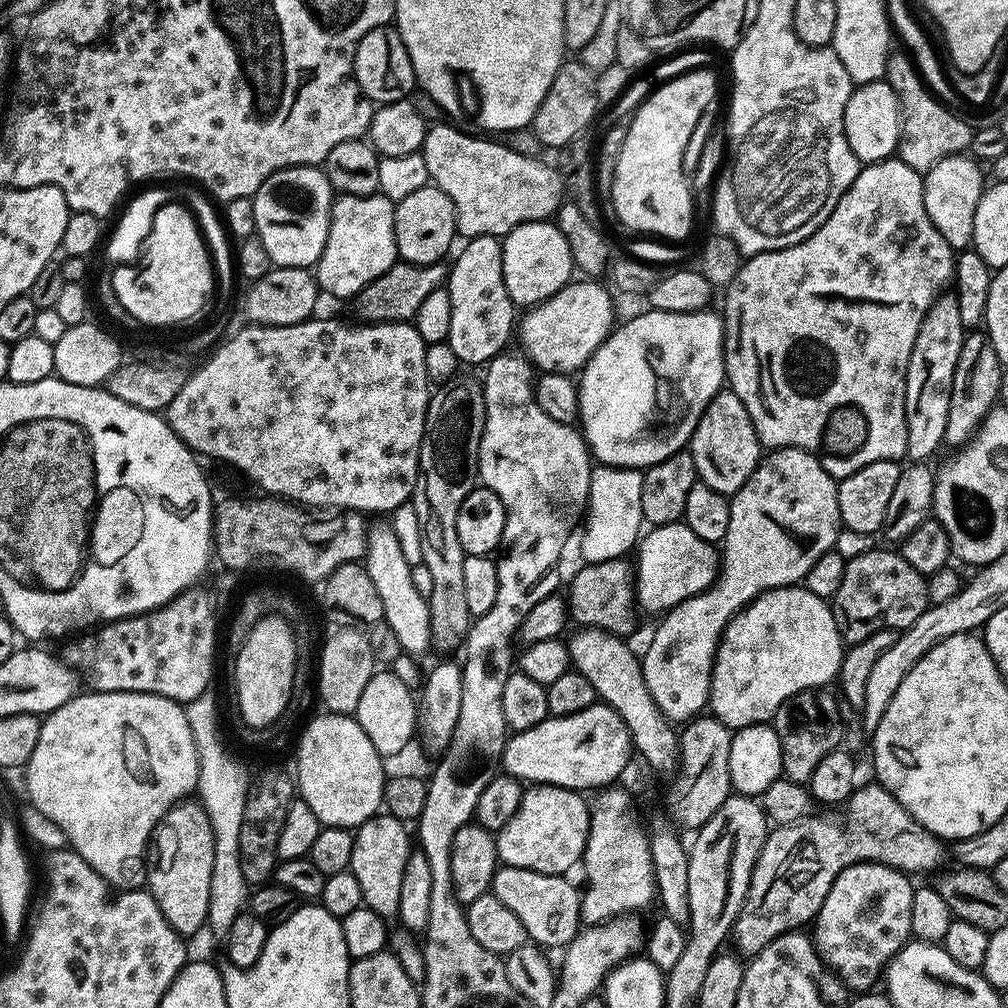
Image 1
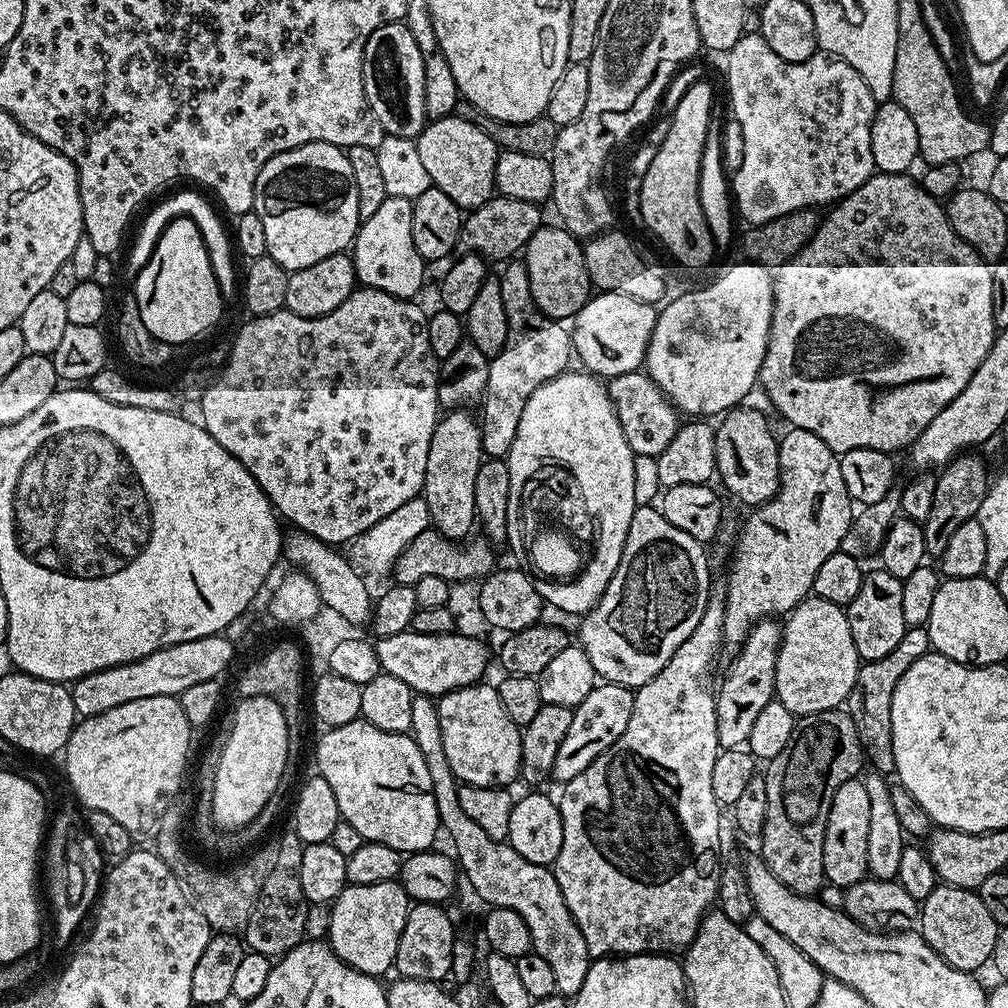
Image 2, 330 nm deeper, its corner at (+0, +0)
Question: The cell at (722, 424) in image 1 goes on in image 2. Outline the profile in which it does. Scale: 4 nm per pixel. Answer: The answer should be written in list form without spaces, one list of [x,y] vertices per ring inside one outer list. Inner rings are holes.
[[[737,406],[719,421],[716,428],[716,471],[718,480],[747,506],[759,506],[774,498],[780,489],[780,446],[768,420],[756,408]]]

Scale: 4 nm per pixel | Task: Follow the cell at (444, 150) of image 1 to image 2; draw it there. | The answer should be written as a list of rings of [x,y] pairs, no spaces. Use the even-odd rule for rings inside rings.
[[[458,115],[429,121],[416,139],[421,163],[430,175],[432,185],[462,210],[471,210],[491,200],[495,193],[495,164],[499,145],[485,134],[483,127]]]

